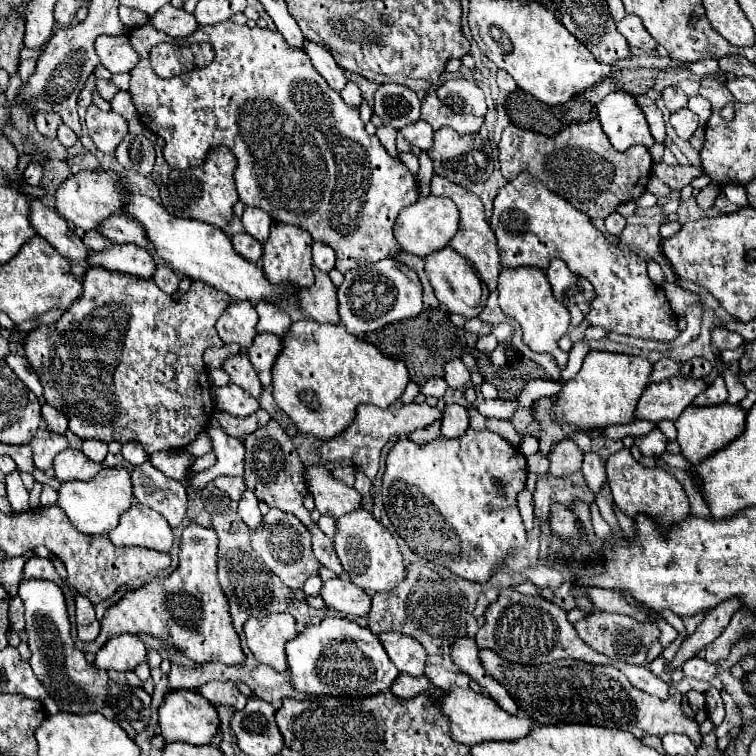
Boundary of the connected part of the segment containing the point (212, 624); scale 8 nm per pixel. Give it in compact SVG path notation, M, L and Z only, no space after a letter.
M191 523L183 529L179 541L179 565L165 579L153 579L137 589L129 589L121 601L107 609L101 619L99 637L85 645L83 651L97 653L109 639L131 633L149 633L163 639L167 645L181 649L195 663L217 661L225 665L243 663L243 651L239 645L239 635L233 629L229 603L217 583L217 535L213 529Z

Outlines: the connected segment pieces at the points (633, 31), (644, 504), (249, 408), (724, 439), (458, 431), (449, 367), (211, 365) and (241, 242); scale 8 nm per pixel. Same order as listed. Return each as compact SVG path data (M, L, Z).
M627 15L625 19L621 19L617 23L617 31L627 39L627 43L631 47L639 47L647 53L655 53L657 41L647 33L647 29L643 27L643 23L637 15Z
M623 447L621 451L613 453L607 459L607 479L613 493L615 503L621 511L625 511L629 517L637 517L637 513L647 513L659 519L661 529L671 527L673 523L681 521L689 515L689 501L683 491L683 485L673 477L673 473L661 469L661 467L643 467L639 461L633 459L631 451Z
M225 385L225 387L215 389L215 405L221 411L235 417L247 417L259 409L257 399L237 385Z
M721 403L715 407L689 405L681 413L681 417L675 421L675 427L677 427L677 441L681 445L681 453L691 463L699 463L699 461L707 459L709 455L713 455L713 451L719 451L721 447L731 443L731 439L739 437L745 431L745 411L741 407L729 405L729 403Z
M449 405L445 411L443 411L445 417L443 419L443 425L441 425L441 433L449 439L453 437L461 437L465 433L465 429L469 427L469 415L467 415L467 409L461 407L461 405Z
M451 359L445 365L445 381L453 389L469 387L469 369L463 365L461 359Z
M235 343L231 347L223 345L223 347L213 347L213 349L207 349L205 351L205 365L207 369L215 369L215 367L221 367L225 359L229 359L231 355L239 355L241 353L241 347Z
M237 233L237 235L231 237L231 241L233 241L235 251L237 251L239 255L243 255L245 259L249 259L249 261L253 261L253 263L257 263L257 261L261 259L263 247L261 247L261 243L259 243L255 237L251 237L249 233Z

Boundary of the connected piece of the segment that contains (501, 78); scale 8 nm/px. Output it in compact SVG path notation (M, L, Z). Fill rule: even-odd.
M503 69L497 71L497 85L499 85L499 89L505 91L505 93L513 93L513 91L517 89L515 81L511 79L511 75L509 75L507 71L503 71Z

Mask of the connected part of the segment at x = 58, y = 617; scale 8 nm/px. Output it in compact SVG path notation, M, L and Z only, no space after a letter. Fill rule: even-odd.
M23 579L19 585L19 597L25 605L25 631L31 649L31 669L59 709L79 715L99 711L111 721L129 721L135 731L143 731L151 715L151 695L147 695L141 687L131 689L129 685L119 685L111 681L103 669L87 663L85 653L79 651L71 641L67 603L59 585L41 579Z

